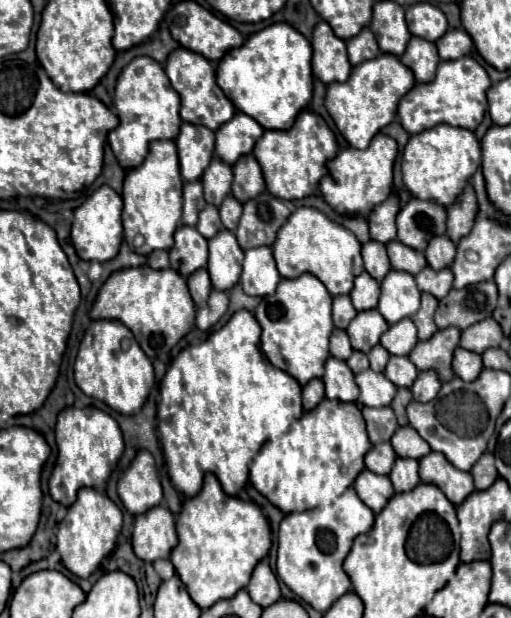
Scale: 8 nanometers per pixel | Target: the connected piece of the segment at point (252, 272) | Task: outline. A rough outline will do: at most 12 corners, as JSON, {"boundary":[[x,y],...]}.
{"boundary":[[271,247],[245,251],[241,287],[269,297],[281,275]]}

